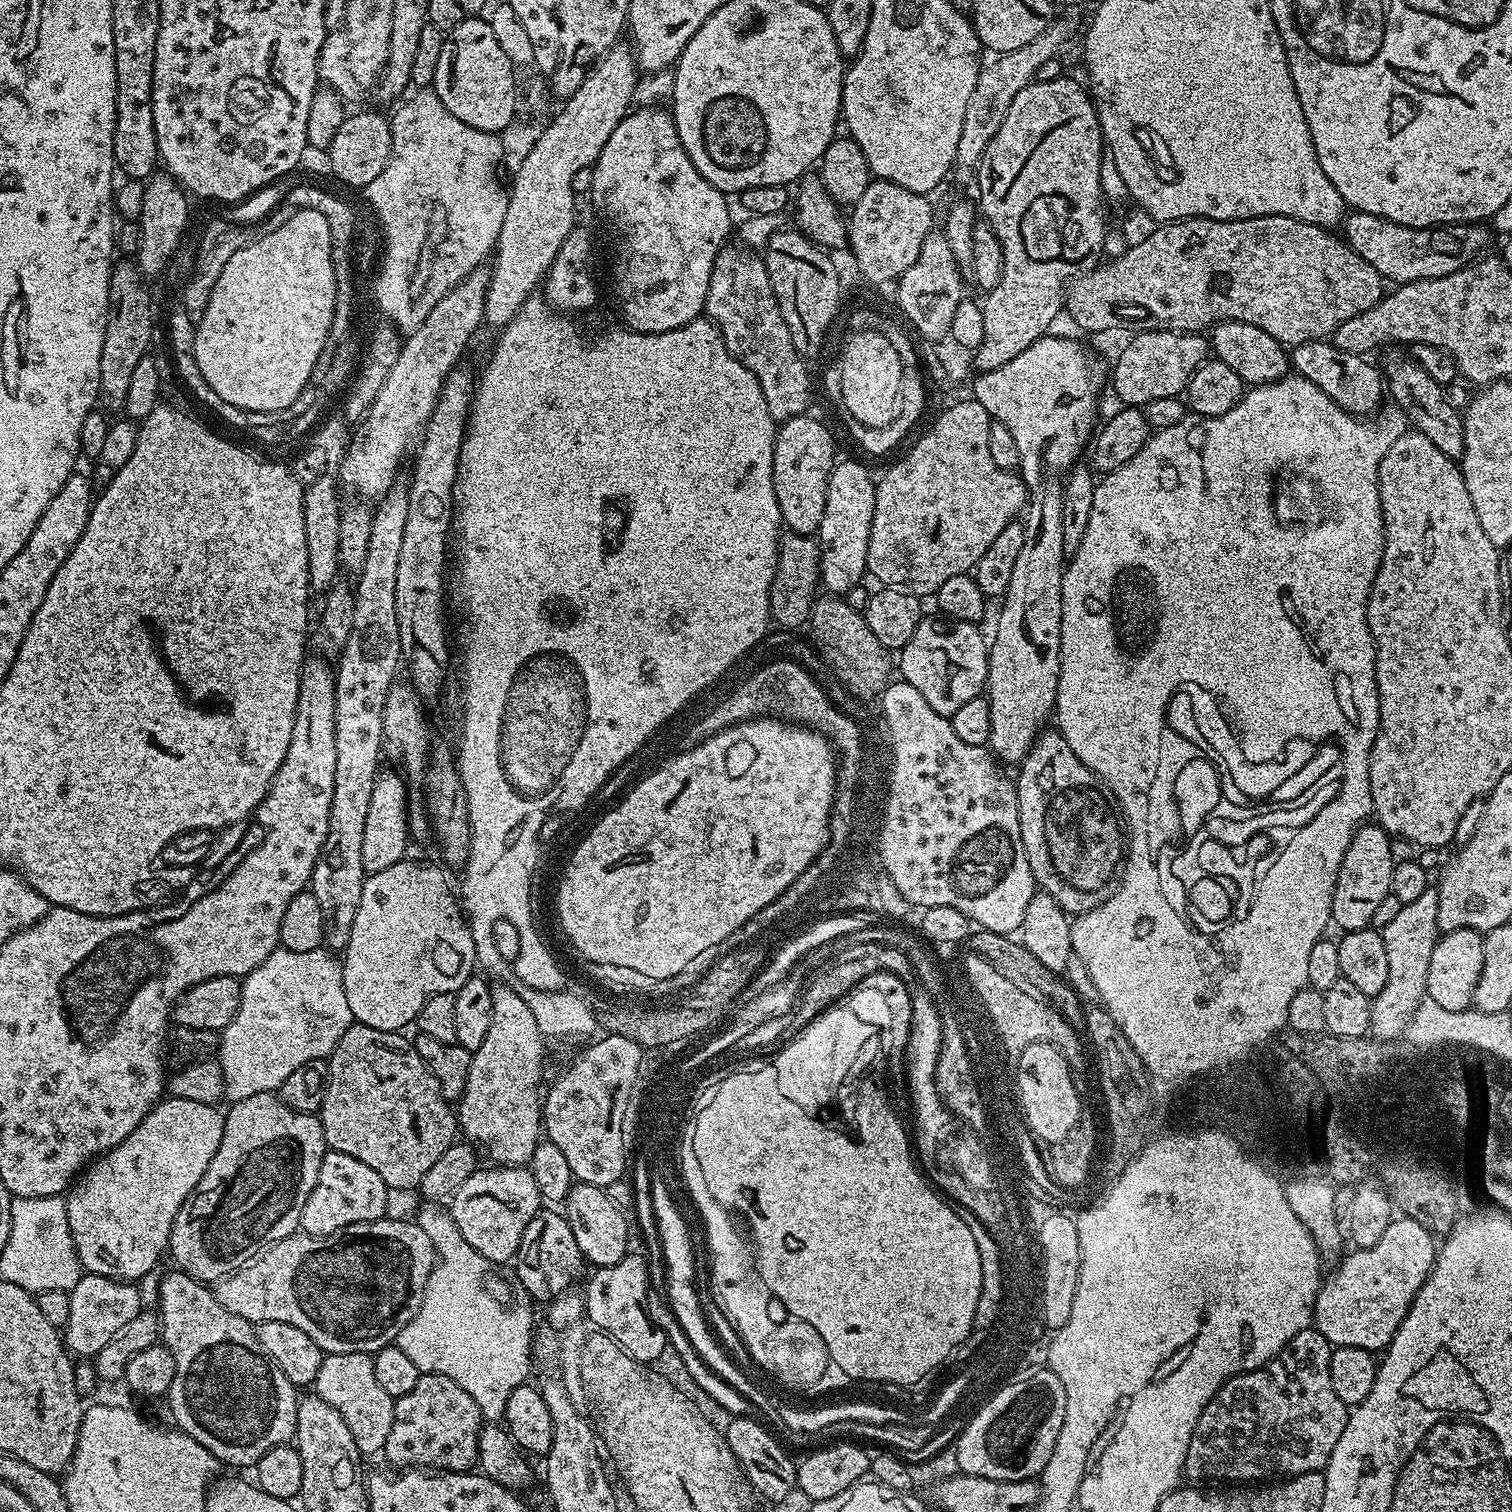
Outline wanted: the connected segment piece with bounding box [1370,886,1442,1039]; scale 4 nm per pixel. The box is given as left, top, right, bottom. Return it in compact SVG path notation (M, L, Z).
M1430 886L1415 902L1400 905L1398 915L1382 929L1386 942L1386 963L1390 965L1390 974L1386 986L1371 997L1370 1010L1371 1035L1378 1039L1394 1039L1405 1031L1411 1014L1416 1010L1428 991L1426 974L1430 974L1430 954L1442 933L1438 926L1438 894Z

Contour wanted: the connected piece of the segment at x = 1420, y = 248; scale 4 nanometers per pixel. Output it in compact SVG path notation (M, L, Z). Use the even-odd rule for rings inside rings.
M1352 210L1343 221L1342 236L1357 254L1366 258L1374 270L1378 270L1385 281L1402 285L1422 278L1442 278L1471 264L1488 244L1488 232L1484 228L1487 227L1480 222L1441 224L1438 228L1411 228L1381 216Z

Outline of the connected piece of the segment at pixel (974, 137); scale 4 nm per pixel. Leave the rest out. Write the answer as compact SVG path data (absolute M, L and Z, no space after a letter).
M1059 22L1049 24L1034 42L1026 42L1026 46L1018 46L1018 50L999 53L993 64L985 63L978 74L978 86L970 93L970 103L966 105L966 118L962 118L962 138L958 138L958 154L954 165L954 176L964 184L971 185L976 179L976 172L982 162L982 154L986 146L990 146L990 138L998 134L1002 122L1006 122L1006 114L1010 110L1010 102L1014 102L1014 94L1036 79L1038 66L1042 62L1057 59L1060 47L1068 40L1068 28Z

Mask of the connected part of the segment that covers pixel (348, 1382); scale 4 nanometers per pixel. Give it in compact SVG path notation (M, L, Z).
M355 1352L354 1354L334 1354L325 1355L322 1367L318 1370L318 1378L314 1385L315 1395L322 1398L322 1402L330 1402L338 1414L342 1414L342 1422L350 1426L350 1434L354 1434L354 1442L358 1450L365 1457L383 1453L386 1446L386 1438L390 1438L390 1426L394 1426L394 1406L396 1401L378 1383L378 1378L374 1374L374 1362L372 1356L366 1352Z

